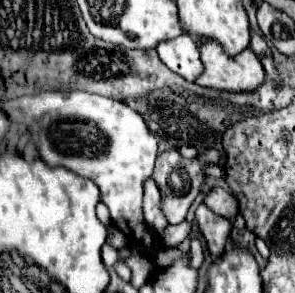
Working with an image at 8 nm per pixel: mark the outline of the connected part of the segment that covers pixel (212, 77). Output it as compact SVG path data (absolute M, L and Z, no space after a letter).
M203 40L199 48L205 66L203 74L197 78L199 86L221 92L255 92L263 84L265 70L261 60L249 48L235 58L213 40Z

